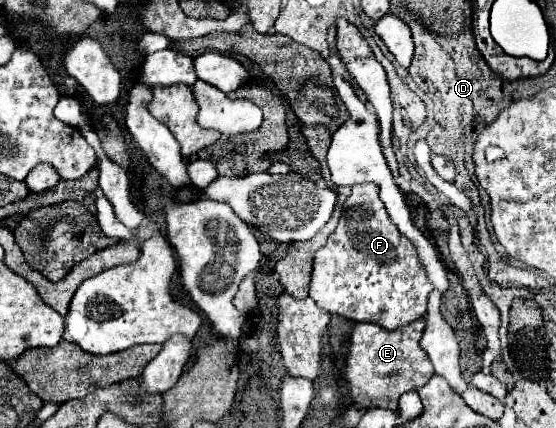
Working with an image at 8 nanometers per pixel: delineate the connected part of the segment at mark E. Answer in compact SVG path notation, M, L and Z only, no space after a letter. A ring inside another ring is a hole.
M424 320L406 324L398 330L384 330L378 324L360 322L350 334L350 348L346 356L346 382L356 404L364 408L398 408L400 394L424 386L434 374L434 368L420 348Z

